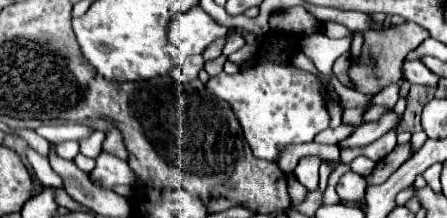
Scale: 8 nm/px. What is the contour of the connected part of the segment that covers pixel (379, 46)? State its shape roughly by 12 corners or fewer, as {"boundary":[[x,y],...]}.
{"boundary":[[416,23],[366,31],[352,87],[376,95],[402,79],[400,61],[428,31]]}

